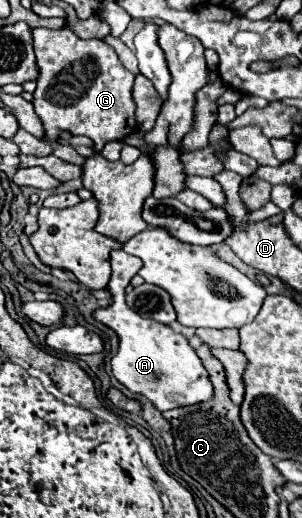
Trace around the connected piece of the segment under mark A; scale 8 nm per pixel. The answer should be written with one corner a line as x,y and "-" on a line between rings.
113,250
111,252
111,280
109,280
113,304
107,308
99,308
93,314
95,320
113,328
119,336
119,352
111,360
113,376
133,394
143,394
145,398
149,398
161,412
177,408
177,406
209,402
215,394
213,384
199,356
189,346
187,338
173,332
169,326
163,326
155,320
147,320
139,316
137,312
133,312
131,308
127,308
125,288
129,280
139,272
139,268
141,268
139,258
123,250

